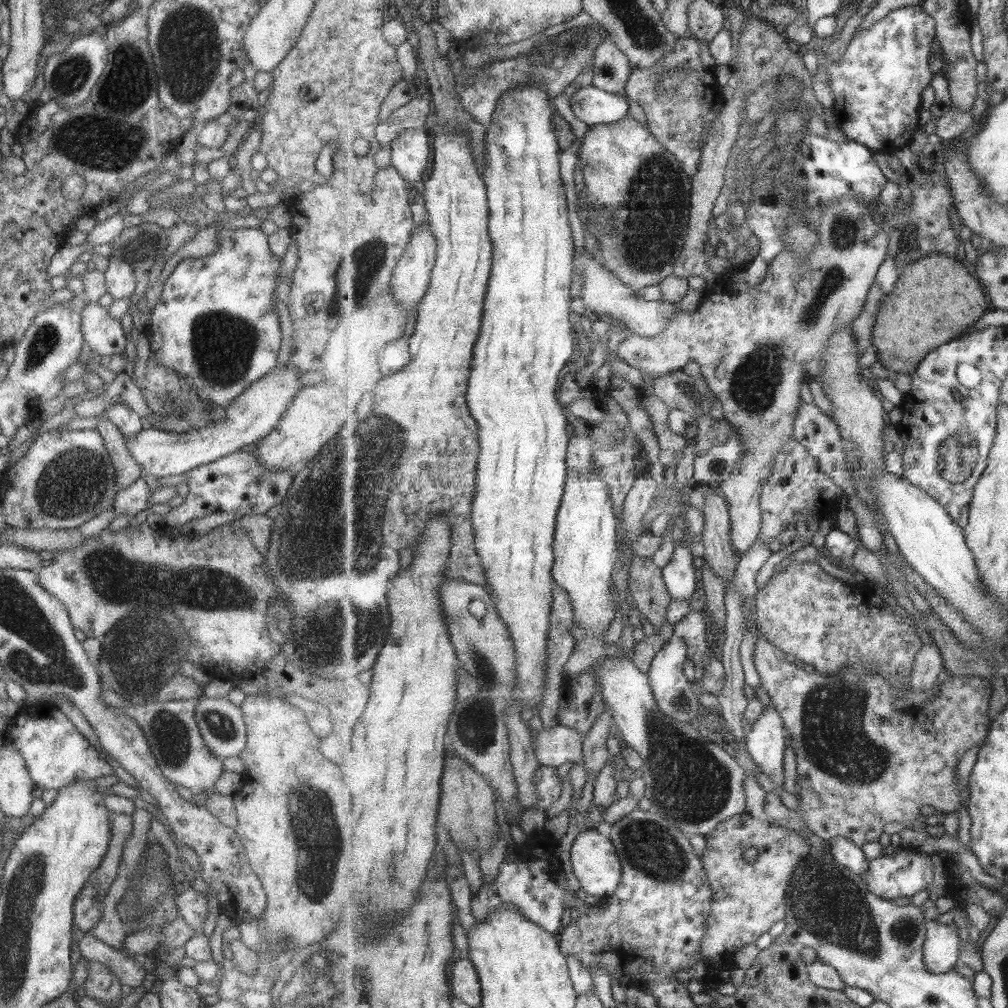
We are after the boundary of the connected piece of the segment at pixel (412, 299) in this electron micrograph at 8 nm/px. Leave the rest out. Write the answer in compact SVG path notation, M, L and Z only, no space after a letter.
M425 221L414 230L411 244L397 265L390 284L400 306L409 312L418 312L434 274L438 250L430 224L430 221Z

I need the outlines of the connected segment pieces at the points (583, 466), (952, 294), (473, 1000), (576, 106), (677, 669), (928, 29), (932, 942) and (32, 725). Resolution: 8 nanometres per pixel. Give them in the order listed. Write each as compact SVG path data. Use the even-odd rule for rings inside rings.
M608 391L597 392L599 398L595 398L602 406L603 412L606 416L603 423L593 426L593 433L591 435L573 435L570 437L570 448L567 456L567 468L569 471L592 471L597 468L600 469L601 480L609 486L609 494L611 494L611 502L618 512L624 512L625 500L629 497L631 490L638 480L640 472L635 465L635 458L637 458L637 444L641 440L633 433L631 429L631 421L629 415ZM618 431L624 432L625 438L623 442L613 442L613 435Z
M933 252L919 262L909 264L907 270L901 272L901 278L895 284L895 290L883 298L879 307L873 333L873 345L876 348L877 359L889 370L896 373L913 373L919 363L933 350L942 344L947 344L965 334L966 328L973 326L988 311L986 292L982 283L974 274L967 270L964 261L955 260L945 253Z
M469 958L457 960L452 967L451 986L453 996L472 1007L482 1006L482 984L478 970Z
M593 85L581 88L569 101L575 118L583 121L589 128L621 120L629 114L629 102L624 95L605 92Z
M673 634L653 659L652 667L648 673L654 693L658 698L657 706L659 706L659 710L663 710L665 714L675 717L683 724L689 724L697 716L699 706L701 706L699 697L692 688L692 682L689 682L687 676L683 674L683 664L688 659L688 652L689 645L685 642L685 639Z
M923 6L899 8L870 28L857 27L853 39L837 62L828 58L827 76L833 86L836 105L832 109L835 120L846 138L868 146L874 152L894 155L903 147L909 147L915 133L921 128L919 114L922 94L930 86L934 73L929 68L932 42L936 40L936 21Z
M927 920L927 941L924 946L924 960L927 969L934 974L954 971L959 962L961 938L955 924Z
M50 702L20 704L17 713L11 718L5 739L21 753L35 788L42 788L43 791L58 789L72 780L91 780L114 774L100 753Z

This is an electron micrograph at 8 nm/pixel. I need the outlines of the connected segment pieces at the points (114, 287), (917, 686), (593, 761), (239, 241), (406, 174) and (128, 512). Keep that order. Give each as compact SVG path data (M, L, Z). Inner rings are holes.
M116 257L108 258L107 268L105 268L103 274L106 292L113 299L131 296L138 274L135 273L128 262Z
M936 643L924 645L916 656L914 669L910 676L912 690L915 693L931 690L943 672L943 664L944 658Z
M605 710L605 715L594 723L592 731L585 736L583 741L584 760L586 769L593 771L595 775L601 772L601 768L607 764L607 760L611 760L609 748L607 748L607 740L611 736L612 726L615 722L612 716Z
M238 223L220 226L216 235L219 239L219 246L211 254L199 258L184 258L177 263L168 275L166 281L162 284L159 300L154 305L153 310L151 310L148 324L151 334L147 334L147 338L149 338L148 348L150 349L150 353L152 350L155 354L152 356L155 362L162 364L169 370L174 370L178 376L184 378L185 382L195 391L195 394L201 400L208 401L208 404L224 408L231 400L234 400L236 396L239 396L239 394L249 387L254 380L261 378L261 376L267 374L277 366L277 350L279 350L281 332L279 331L279 318L274 307L273 294L279 281L276 275L279 261L277 261L278 258L267 247L267 235L249 224L246 224L244 228L241 228Z
M425 128L402 129L400 135L392 142L392 149L392 164L399 174L412 187L421 186L421 178L427 170L431 156L431 140Z
M144 475L138 477L129 486L118 490L114 496L112 510L121 516L134 516L145 509L147 500L151 496L151 481Z

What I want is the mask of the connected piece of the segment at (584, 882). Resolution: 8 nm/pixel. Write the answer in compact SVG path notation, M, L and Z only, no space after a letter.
M597 829L582 831L571 847L572 870L581 884L583 891L593 897L605 899L615 895L622 883L623 865L619 860L611 837L603 836Z

